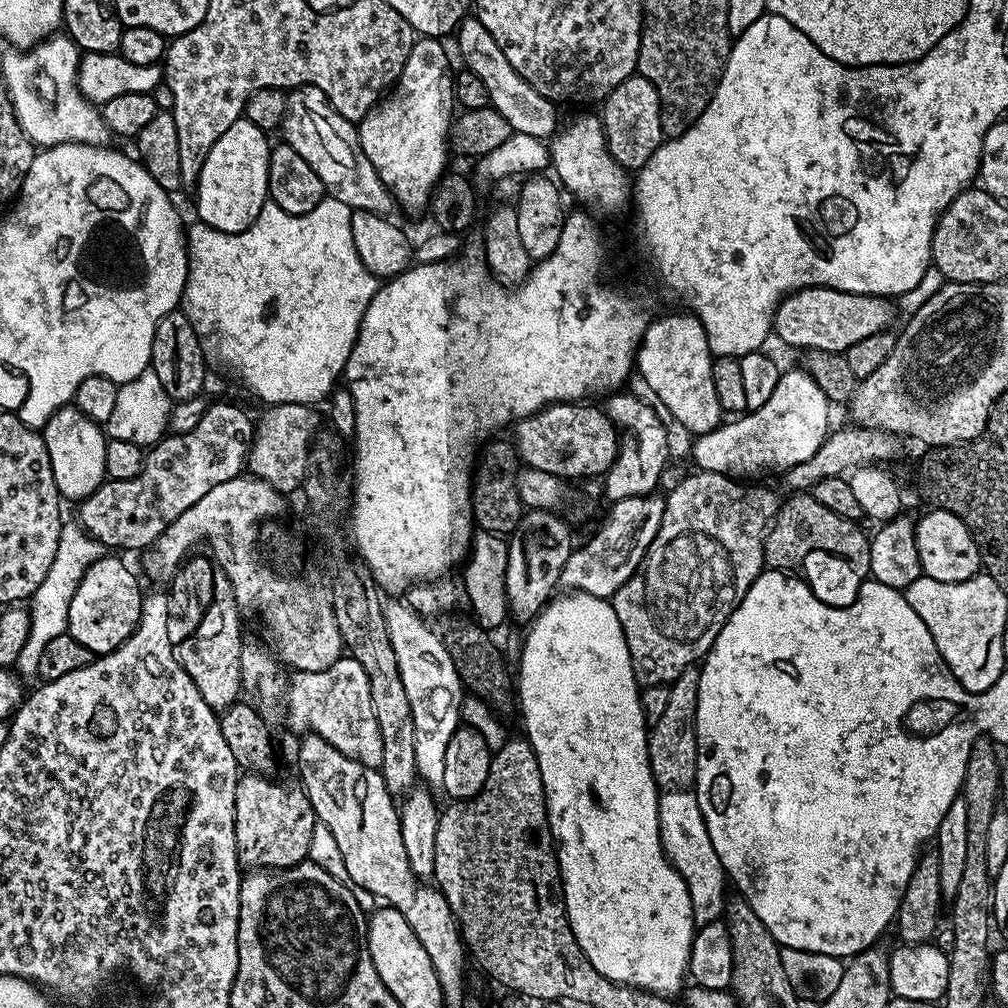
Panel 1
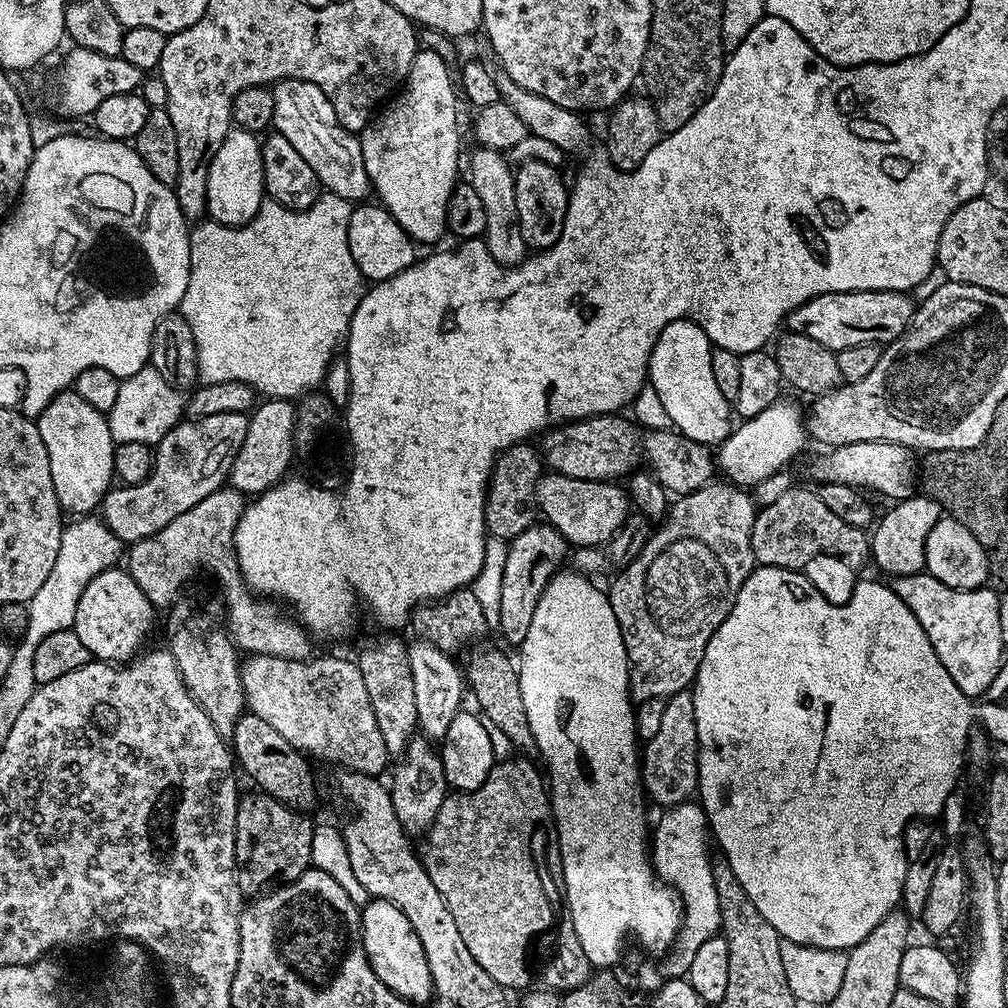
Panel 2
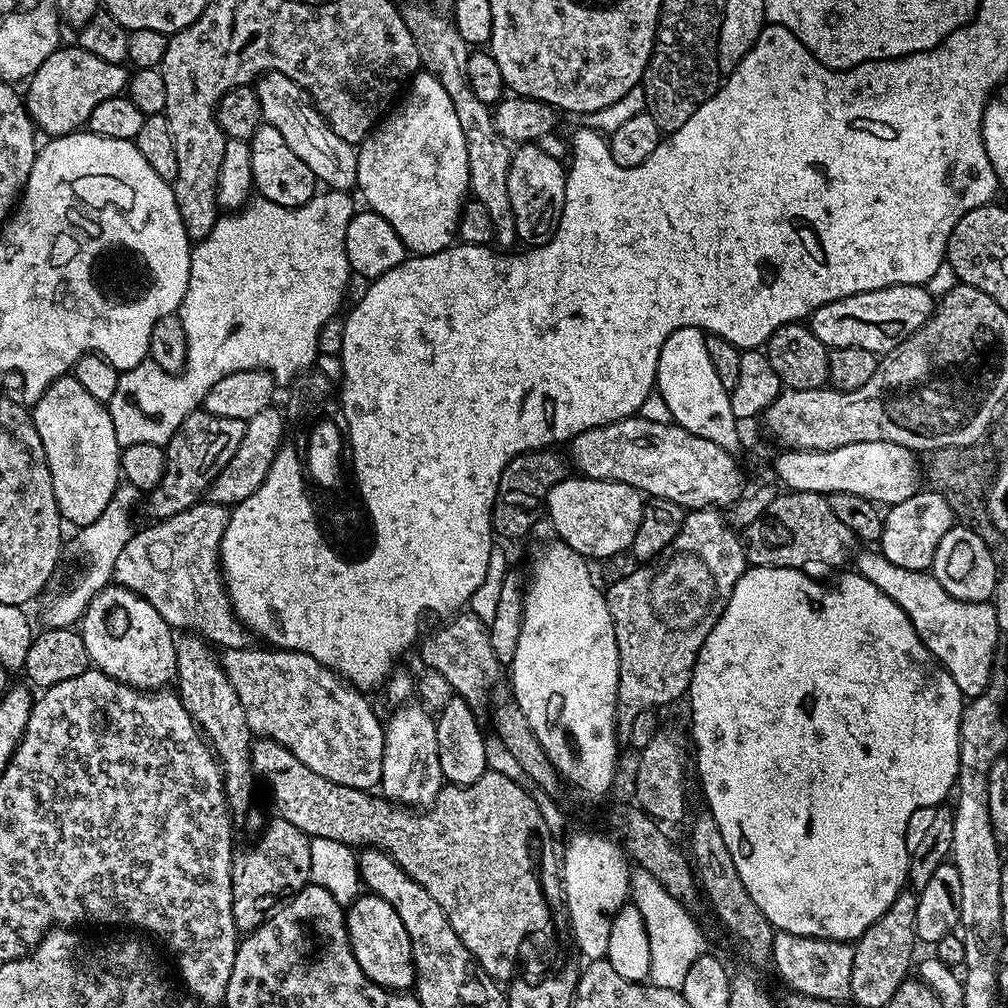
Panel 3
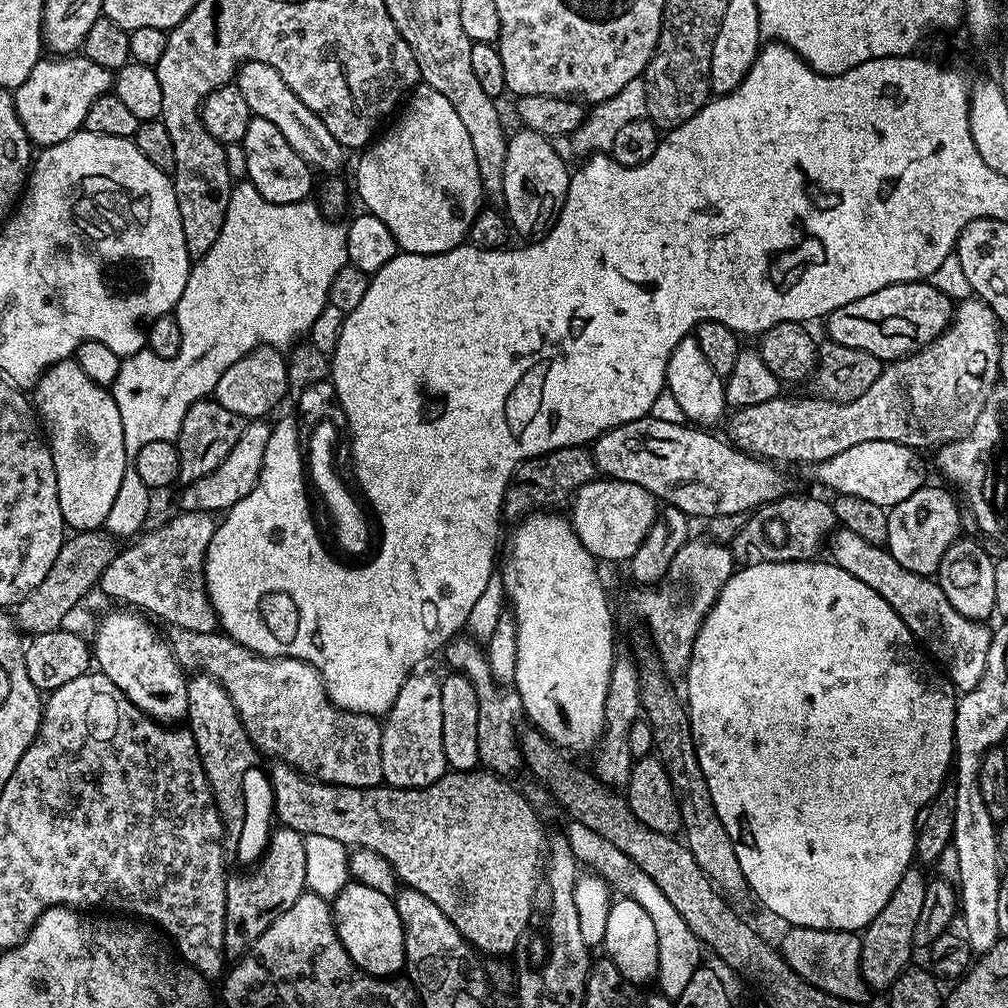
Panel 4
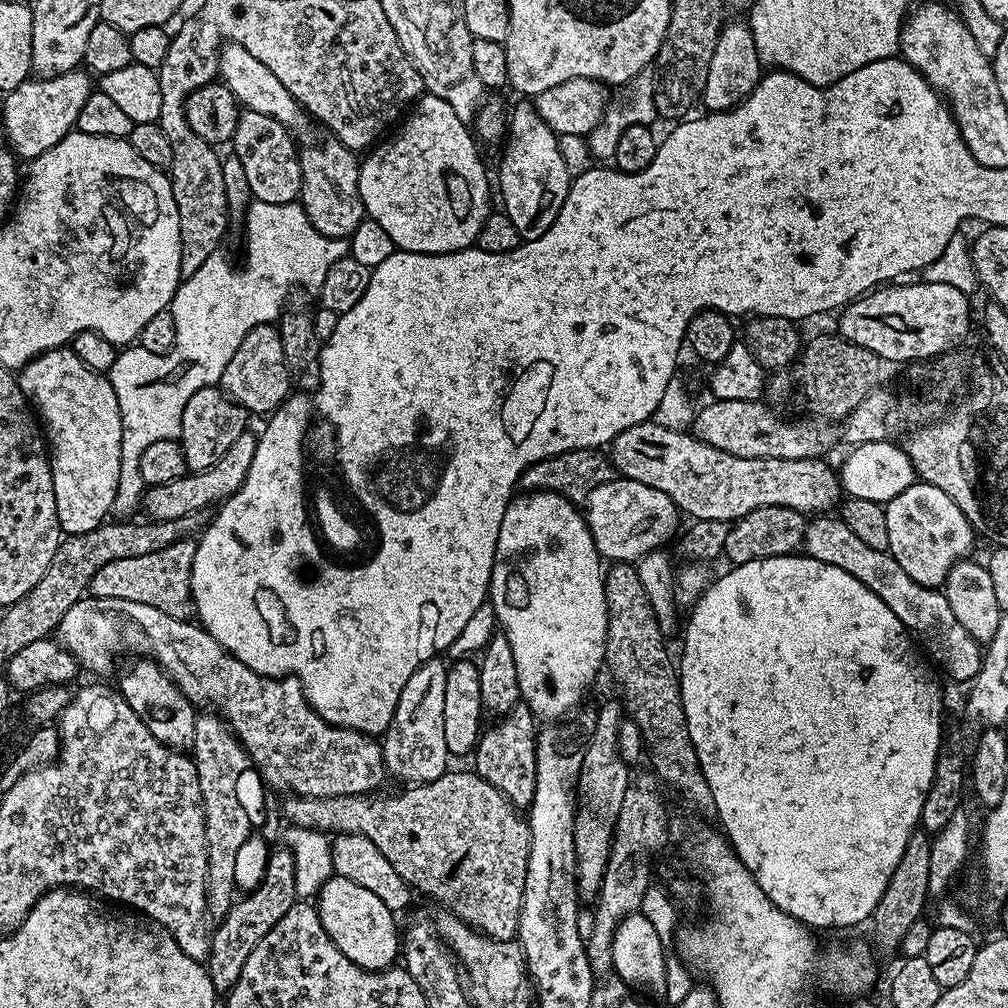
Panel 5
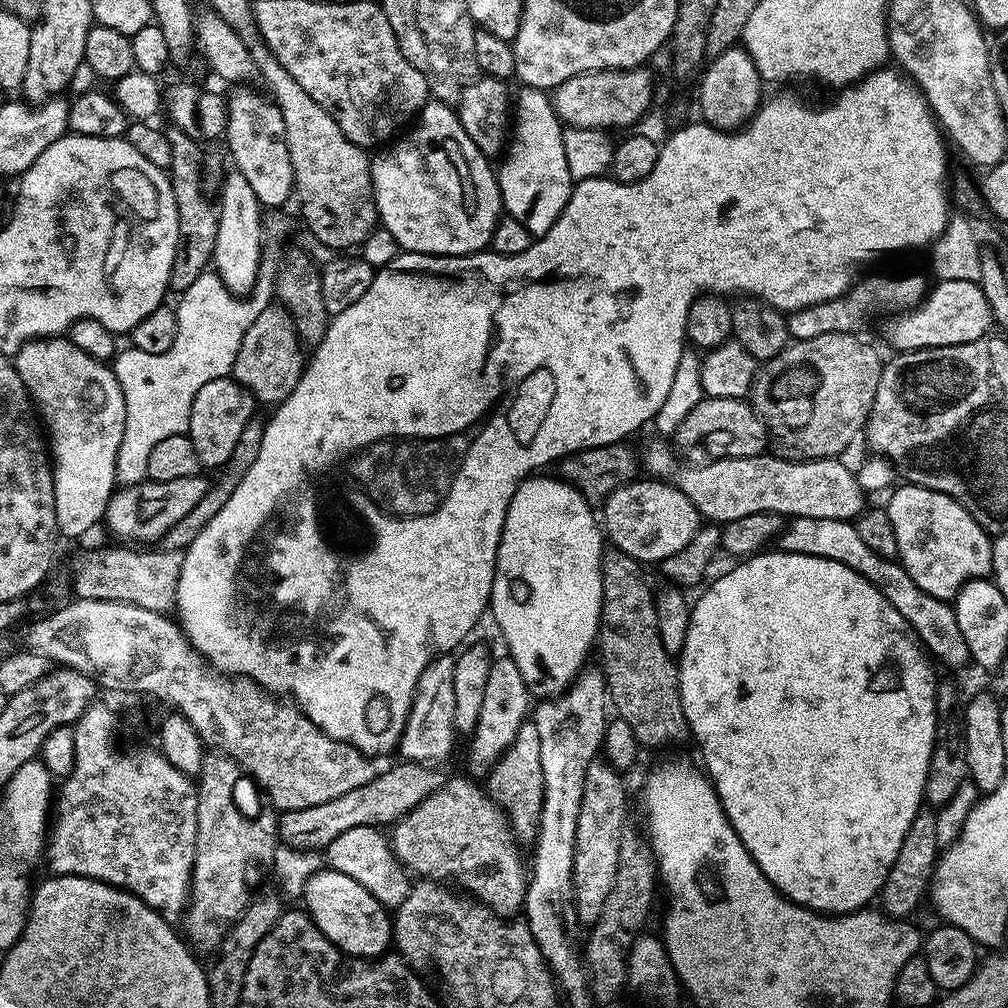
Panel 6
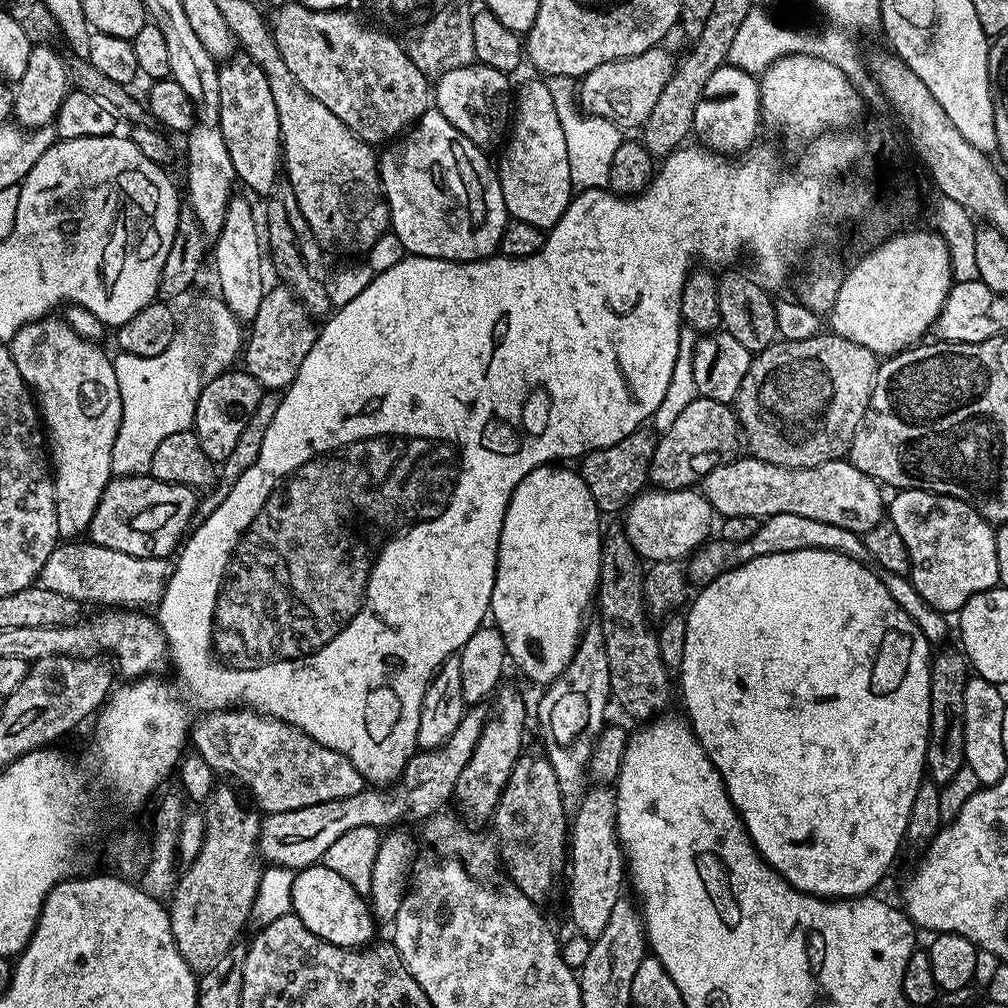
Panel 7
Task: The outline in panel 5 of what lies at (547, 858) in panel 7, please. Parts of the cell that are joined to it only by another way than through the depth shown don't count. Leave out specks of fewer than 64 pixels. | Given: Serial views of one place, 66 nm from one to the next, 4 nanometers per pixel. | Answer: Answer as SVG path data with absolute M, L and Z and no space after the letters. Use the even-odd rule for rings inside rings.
M518 703L505 713L494 726L481 733L473 753L474 770L484 781L499 789L517 808L527 809L533 800L537 785L536 734L538 720L528 704Z

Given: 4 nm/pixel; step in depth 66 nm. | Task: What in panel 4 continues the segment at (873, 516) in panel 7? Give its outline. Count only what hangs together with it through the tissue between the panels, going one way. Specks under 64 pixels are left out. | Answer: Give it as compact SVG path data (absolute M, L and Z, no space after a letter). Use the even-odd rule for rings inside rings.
M644 414L641 420L630 418L622 426L601 432L600 437L591 445L592 460L596 463L597 473L609 480L634 482L642 486L657 501L682 510L689 518L709 518L714 515L751 513L762 504L769 504L785 495L784 476L775 463L762 460L740 451L727 439L719 440L711 436L711 431L687 423L658 422L650 414Z

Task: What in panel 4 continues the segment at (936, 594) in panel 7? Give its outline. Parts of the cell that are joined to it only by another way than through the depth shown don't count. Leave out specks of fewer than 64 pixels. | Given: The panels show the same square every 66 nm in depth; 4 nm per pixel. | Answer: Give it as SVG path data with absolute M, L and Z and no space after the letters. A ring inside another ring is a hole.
M923 486L888 512L888 553L894 562L919 576L935 577L940 571L942 554L946 554L946 550L961 535L962 512L956 509L957 497L947 487L944 488Z

